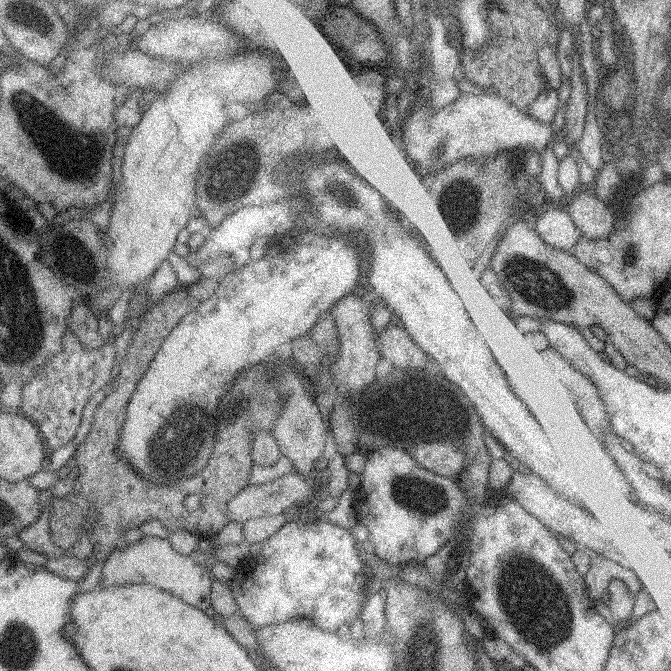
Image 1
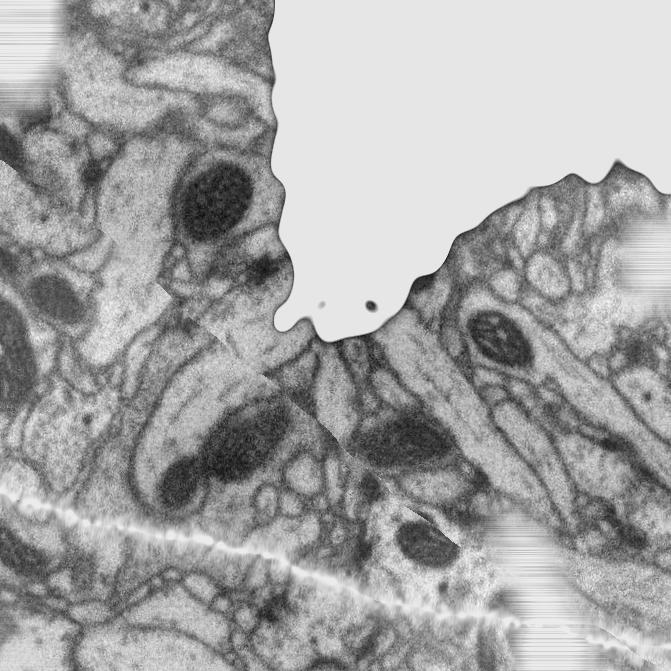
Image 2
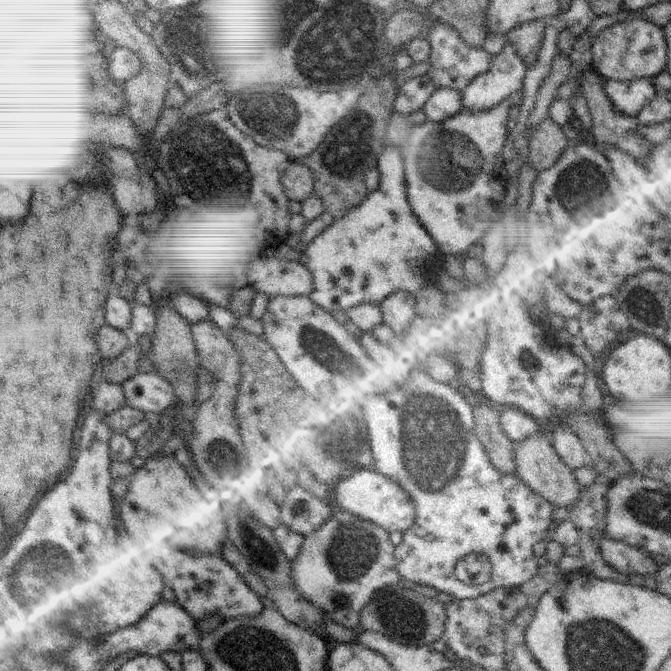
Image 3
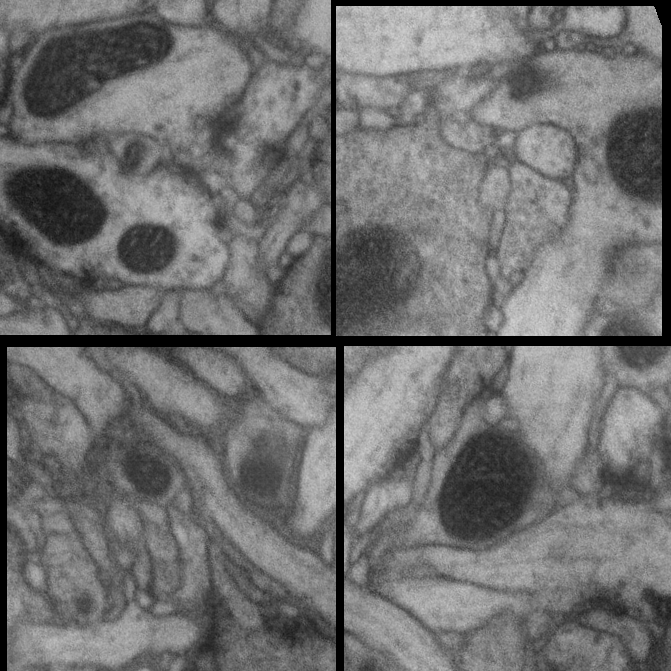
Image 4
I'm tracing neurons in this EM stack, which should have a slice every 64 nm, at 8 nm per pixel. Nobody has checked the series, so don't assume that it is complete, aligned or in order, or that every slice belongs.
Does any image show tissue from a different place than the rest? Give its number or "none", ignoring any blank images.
3

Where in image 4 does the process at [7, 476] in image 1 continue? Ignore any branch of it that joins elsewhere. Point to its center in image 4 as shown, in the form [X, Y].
[545, 149]

